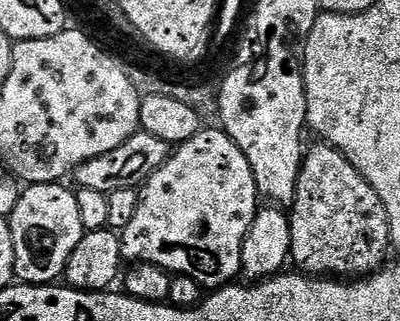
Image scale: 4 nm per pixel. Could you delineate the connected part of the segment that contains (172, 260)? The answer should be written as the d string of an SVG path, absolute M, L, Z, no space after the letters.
M203 129L196 133L196 137L177 144L166 164L142 184L136 217L132 217L131 223L120 233L123 260L151 263L170 272L171 276L192 277L192 281L204 289L233 284L237 280L234 278L242 275L240 253L259 206L256 177L252 177L252 165L248 165L248 157L244 157L236 141L232 141L225 131Z

